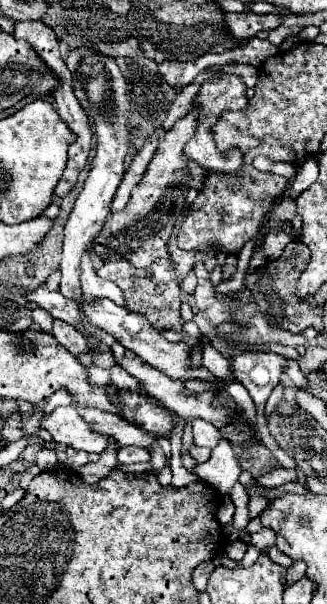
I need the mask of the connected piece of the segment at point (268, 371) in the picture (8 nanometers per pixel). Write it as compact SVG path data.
M241 352L231 362L231 370L233 370L235 378L249 390L251 398L257 404L257 420L259 422L265 420L265 404L267 404L267 398L269 398L271 390L275 388L275 384L279 382L281 370L285 370L285 366L287 366L287 358L285 356L279 356L279 354L271 354L271 352Z

